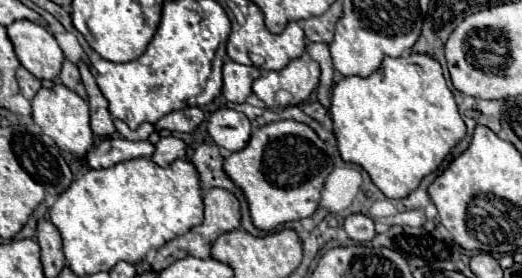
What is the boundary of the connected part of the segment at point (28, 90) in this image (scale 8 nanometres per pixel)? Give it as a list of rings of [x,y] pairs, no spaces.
[[[20,66],[20,68],[16,70],[16,78],[18,78],[20,92],[22,92],[22,94],[24,94],[24,98],[28,98],[28,100],[32,100],[32,98],[34,98],[34,94],[42,88],[40,80],[38,80],[36,76],[32,76],[24,66]]]

